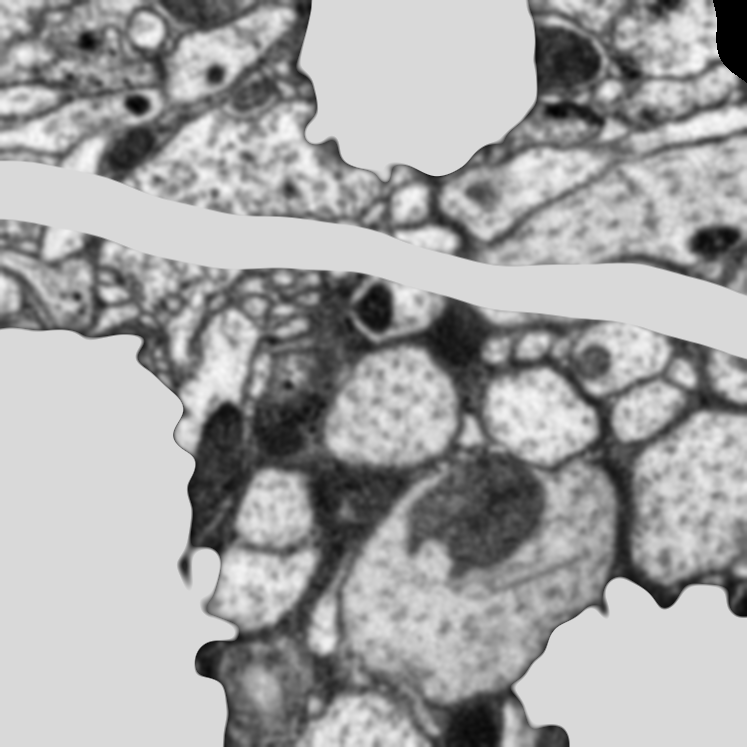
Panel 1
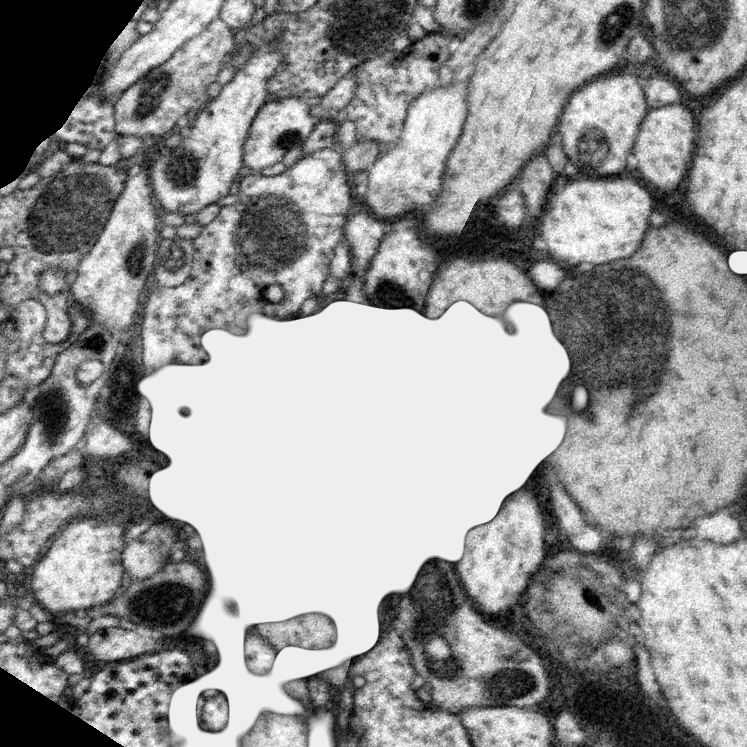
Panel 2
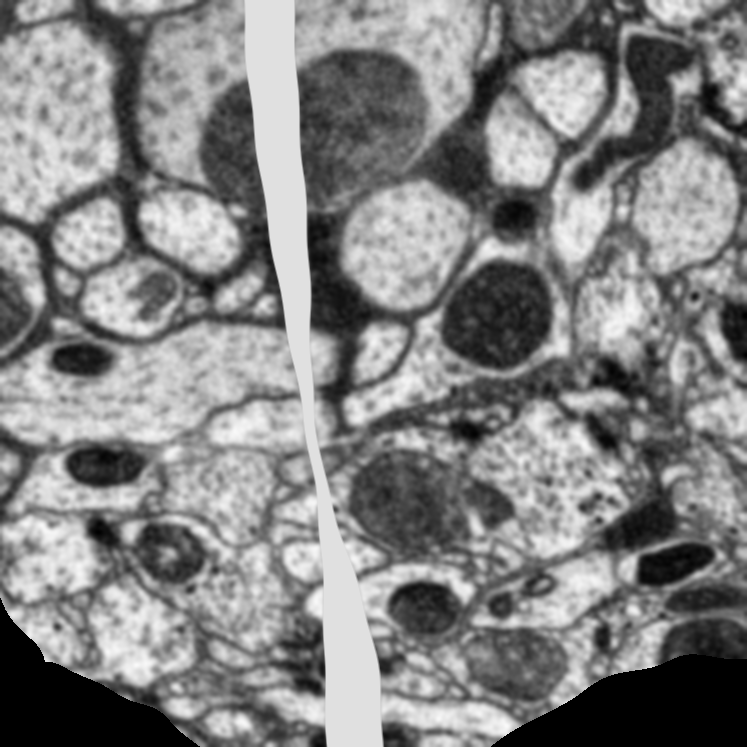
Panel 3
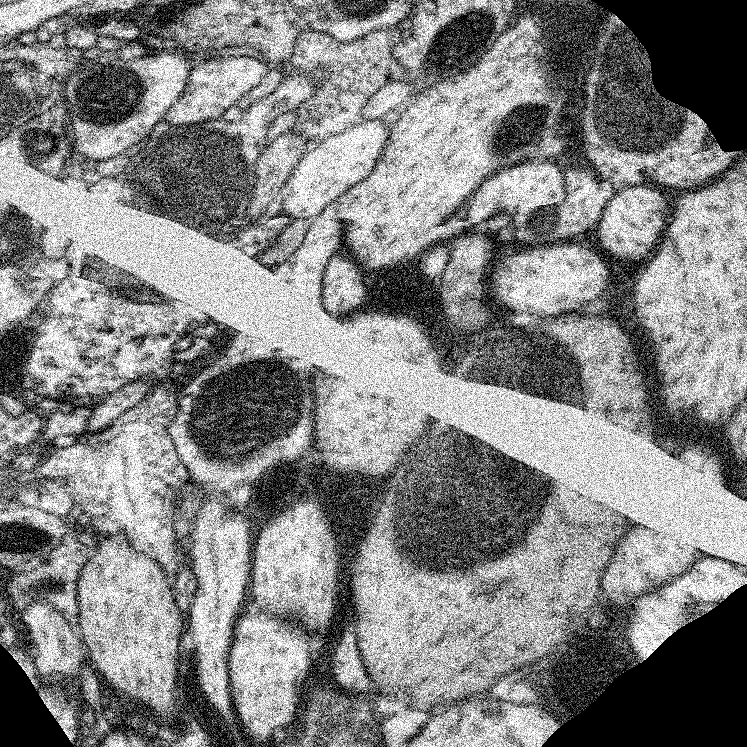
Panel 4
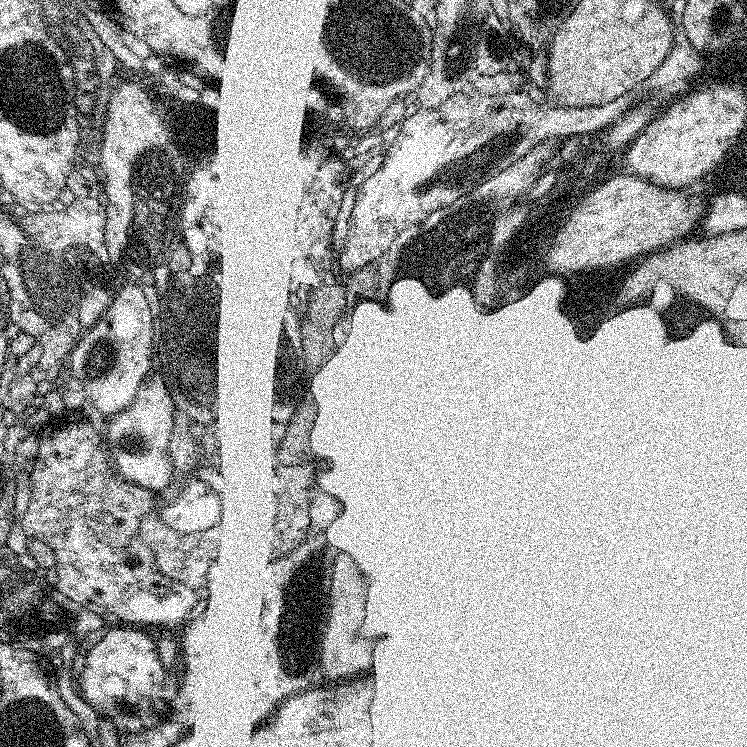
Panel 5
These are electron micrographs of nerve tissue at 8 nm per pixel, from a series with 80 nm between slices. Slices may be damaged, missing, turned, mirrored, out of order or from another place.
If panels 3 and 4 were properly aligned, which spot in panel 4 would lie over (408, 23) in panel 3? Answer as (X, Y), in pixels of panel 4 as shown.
(448, 596)

